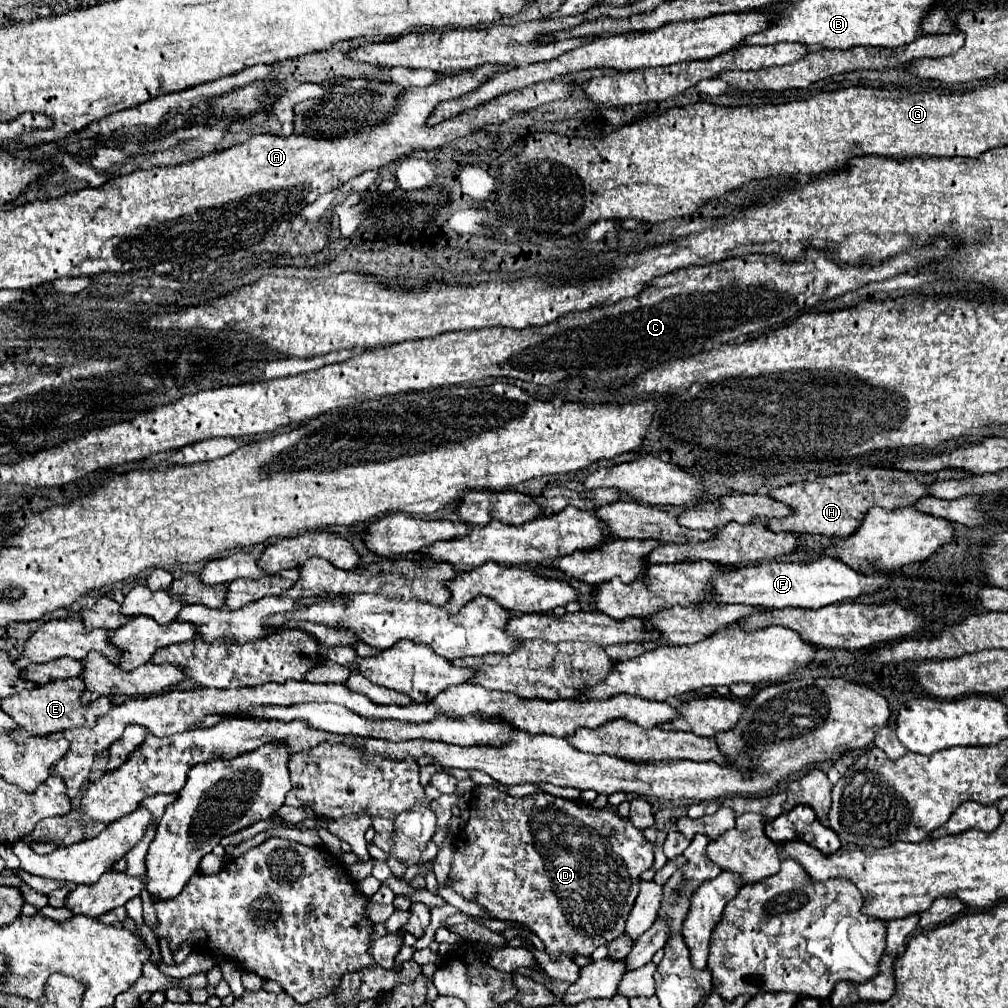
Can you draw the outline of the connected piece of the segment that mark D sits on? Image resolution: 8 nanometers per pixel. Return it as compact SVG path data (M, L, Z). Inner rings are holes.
M477 785L476 799L470 799L470 819L468 823L454 835L452 845L454 845L454 859L450 865L450 875L446 885L450 889L454 889L458 895L462 895L466 901L478 903L482 905L482 909L488 913L488 917L492 919L508 919L508 921L518 921L524 923L526 927L530 927L546 945L546 953L552 957L558 955L566 955L570 959L582 955L582 957L590 957L592 951L600 945L606 945L610 941L614 941L616 937L620 937L624 933L624 925L626 919L634 907L634 901L638 897L638 883L640 883L640 875L652 867L654 863L654 853L652 853L652 845L644 839L642 831L636 829L630 819L622 819L618 815L618 811L596 811L590 805L578 805L574 801L568 799L560 799L560 797L552 797L548 793L536 793L536 795L528 795L528 797L510 797L506 793L499 791L493 786Z

